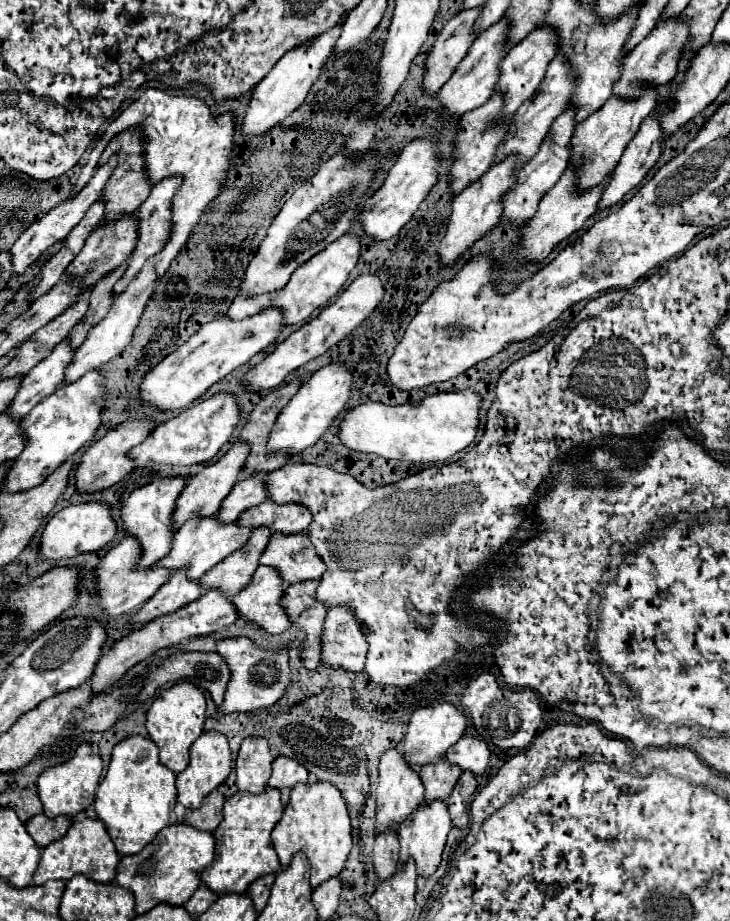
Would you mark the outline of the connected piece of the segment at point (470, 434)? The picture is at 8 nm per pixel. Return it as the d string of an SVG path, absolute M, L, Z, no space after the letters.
M470 387L430 395L418 403L396 407L368 401L346 411L342 423L338 425L338 437L340 443L352 451L376 453L386 459L402 459L412 463L442 463L474 441L480 423L480 407L482 397Z

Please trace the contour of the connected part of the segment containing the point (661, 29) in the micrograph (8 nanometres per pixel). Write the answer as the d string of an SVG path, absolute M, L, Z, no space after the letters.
M678 17L658 23L656 29L628 53L628 61L624 61L624 77L616 81L616 89L612 97L628 97L628 93L636 93L636 81L656 81L664 85L676 77L676 65L680 57L680 49L688 39L688 25L684 25Z

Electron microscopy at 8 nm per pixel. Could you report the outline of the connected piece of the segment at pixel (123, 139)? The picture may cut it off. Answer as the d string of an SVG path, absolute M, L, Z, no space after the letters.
M128 131L128 133L122 133L118 137L114 137L108 147L104 149L98 165L104 165L108 163L108 159L112 155L118 155L118 165L112 173L112 177L106 181L104 189L102 189L102 195L104 195L104 205L106 205L106 211L104 211L104 221L116 221L124 215L130 215L134 213L142 203L144 199L150 195L150 189L152 185L148 183L148 177L146 177L146 171L144 171L144 157L142 157L142 143L140 143L140 137L136 135L136 131Z

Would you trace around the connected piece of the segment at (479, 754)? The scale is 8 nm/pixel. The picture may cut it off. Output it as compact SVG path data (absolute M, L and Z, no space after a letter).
M464 735L456 745L452 745L452 749L448 749L446 759L452 765L458 765L462 771L470 771L474 777L480 777L488 767L490 751L482 739Z

